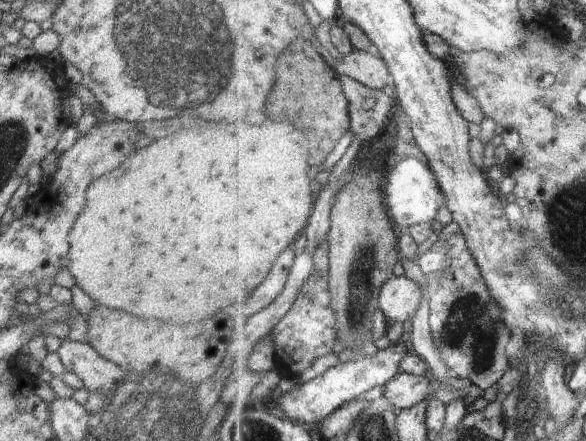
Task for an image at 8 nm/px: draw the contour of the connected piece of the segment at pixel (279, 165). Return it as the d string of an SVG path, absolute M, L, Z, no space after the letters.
M268 119L266 125L214 125L206 129L180 131L178 137L164 137L150 143L144 149L136 149L114 171L106 173L88 187L84 211L76 217L74 227L68 235L68 269L75 283L100 306L122 310L142 319L157 319L178 323L194 323L198 319L210 317L218 309L230 309L238 302L246 303L248 298L268 279L268 275L282 253L291 247L308 228L311 215L315 211L312 177L310 177L310 139L306 133L289 123Z

